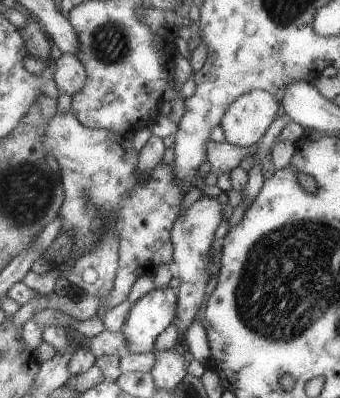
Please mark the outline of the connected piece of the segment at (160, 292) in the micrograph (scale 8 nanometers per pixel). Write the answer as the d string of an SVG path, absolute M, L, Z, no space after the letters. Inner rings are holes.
M168 285L155 288L135 303L120 332L125 336L131 354L144 354L154 349L155 340L176 317L178 289Z

